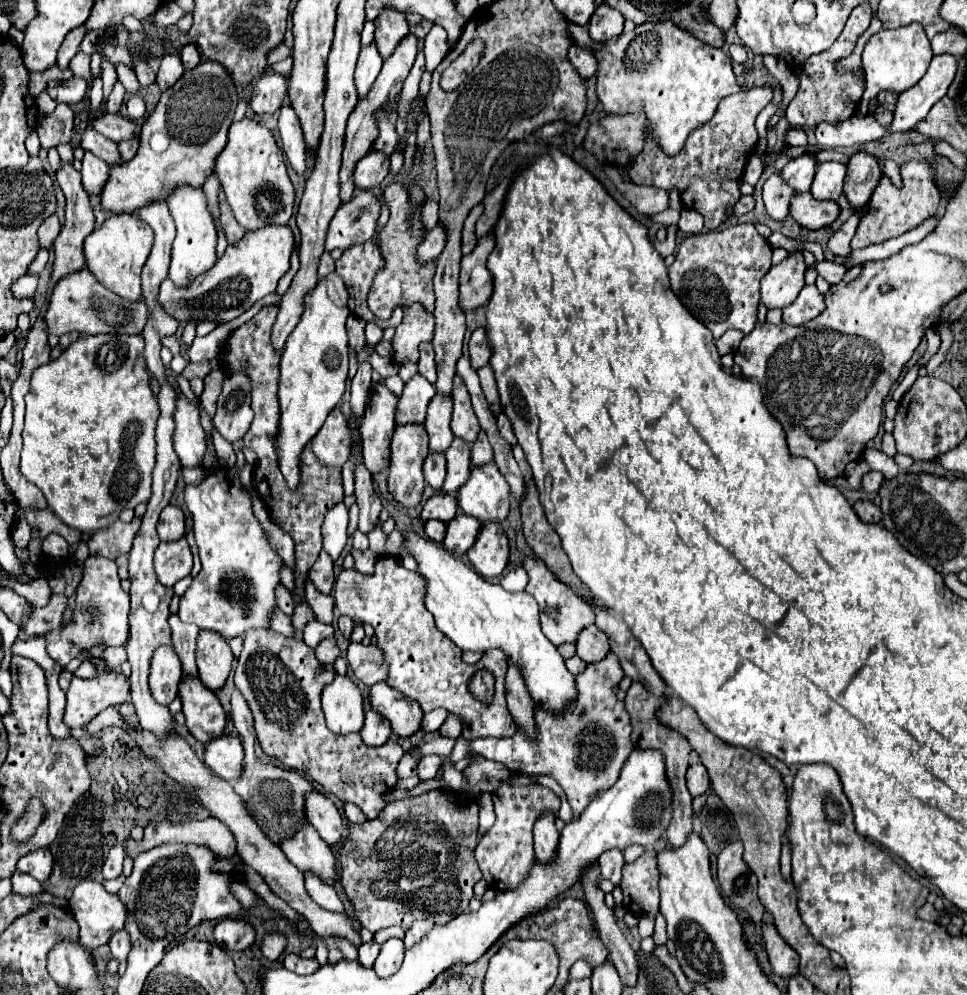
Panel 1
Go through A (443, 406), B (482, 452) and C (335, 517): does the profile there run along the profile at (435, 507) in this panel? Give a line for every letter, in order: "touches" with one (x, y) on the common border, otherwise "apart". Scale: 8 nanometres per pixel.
A: apart
B: apart
C: apart

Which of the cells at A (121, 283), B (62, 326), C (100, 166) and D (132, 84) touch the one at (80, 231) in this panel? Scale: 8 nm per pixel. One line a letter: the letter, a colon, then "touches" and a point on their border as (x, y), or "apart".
A: touches (83, 248)
B: touches (68, 273)
C: touches (83, 188)
D: apart

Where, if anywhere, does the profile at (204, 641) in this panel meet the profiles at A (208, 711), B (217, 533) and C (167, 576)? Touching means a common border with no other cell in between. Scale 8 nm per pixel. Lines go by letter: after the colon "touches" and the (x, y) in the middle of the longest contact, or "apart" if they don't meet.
A: touches (205, 686)
B: touches (216, 632)
C: apart

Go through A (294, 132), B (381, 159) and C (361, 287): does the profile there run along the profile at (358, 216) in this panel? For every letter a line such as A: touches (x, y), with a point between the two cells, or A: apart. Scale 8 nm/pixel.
A: apart
B: touches (365, 189)
C: touches (374, 231)

